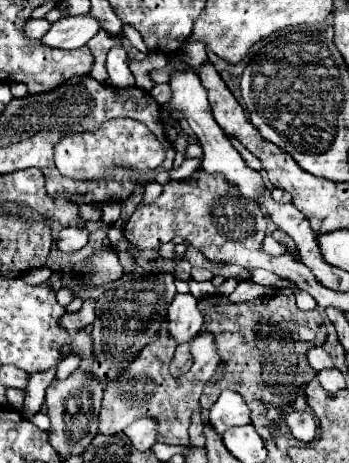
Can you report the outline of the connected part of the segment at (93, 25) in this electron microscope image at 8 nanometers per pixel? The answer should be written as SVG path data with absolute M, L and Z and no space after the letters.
M67 16L51 24L47 34L41 38L41 44L51 48L81 48L85 46L97 32L101 30L101 24L91 16Z

